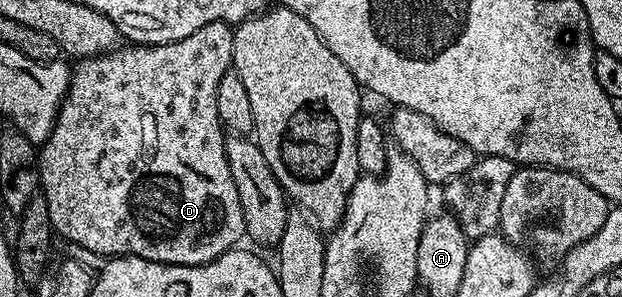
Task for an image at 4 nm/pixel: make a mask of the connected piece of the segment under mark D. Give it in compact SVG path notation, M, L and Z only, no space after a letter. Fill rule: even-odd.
M211 22L177 42L157 46L124 44L107 54L81 58L71 67L68 91L60 102L56 122L52 125L48 141L38 150L42 197L46 200L46 208L50 208L53 231L59 237L61 234L65 243L81 245L105 256L133 254L142 260L175 266L204 266L227 250L241 245L240 238L245 237L242 204L238 200L238 188L234 188L234 176L230 176L230 164L226 160L224 147L226 131L220 125L218 116L218 84L222 76L232 69L232 31L233 27L229 23Z

